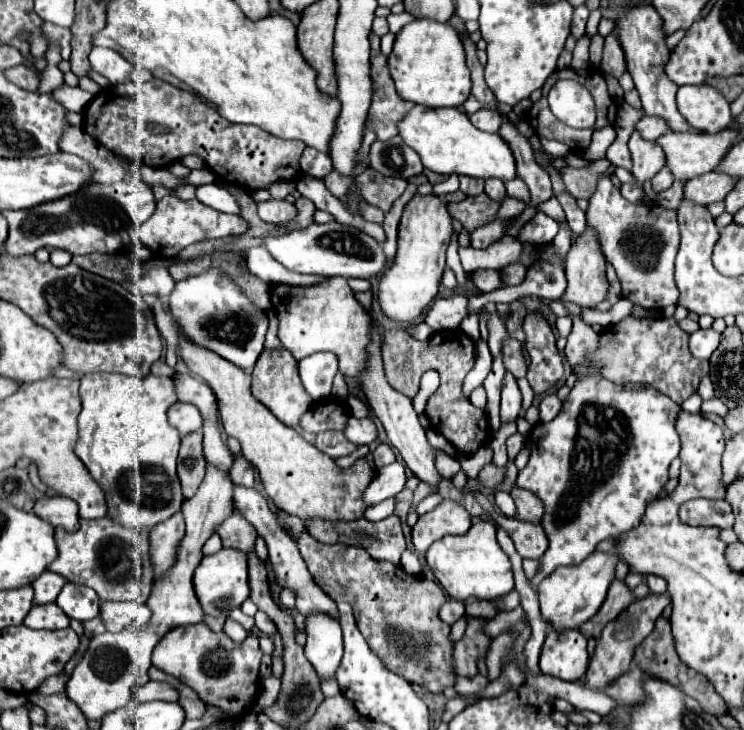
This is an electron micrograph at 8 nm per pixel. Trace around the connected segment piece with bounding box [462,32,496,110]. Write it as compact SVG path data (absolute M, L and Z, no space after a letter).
M464 32L462 34L462 44L464 44L464 50L466 50L466 64L472 72L472 94L484 102L484 108L490 108L490 110L496 110L496 98L494 94L490 92L490 88L486 86L484 82L484 68L482 64L478 62L478 56L476 56L476 44L470 40L470 34Z

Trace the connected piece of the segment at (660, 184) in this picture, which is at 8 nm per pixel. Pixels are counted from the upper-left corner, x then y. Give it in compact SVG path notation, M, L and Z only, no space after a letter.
M664 166L654 178L652 178L652 186L656 192L662 192L662 190L668 190L672 186L674 178L672 178L672 172L668 170L668 166Z

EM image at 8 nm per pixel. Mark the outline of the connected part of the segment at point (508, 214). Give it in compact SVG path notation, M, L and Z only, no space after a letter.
M506 198L504 202L502 202L502 206L500 206L500 212L498 212L498 220L504 220L504 218L514 218L514 216L518 216L522 210L526 208L526 204L522 202L522 200L518 200L518 198Z

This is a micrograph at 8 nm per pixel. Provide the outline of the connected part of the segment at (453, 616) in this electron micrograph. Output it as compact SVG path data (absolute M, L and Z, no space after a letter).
M448 600L442 608L440 608L440 618L446 622L446 624L454 624L458 618L464 616L464 602L460 600Z

